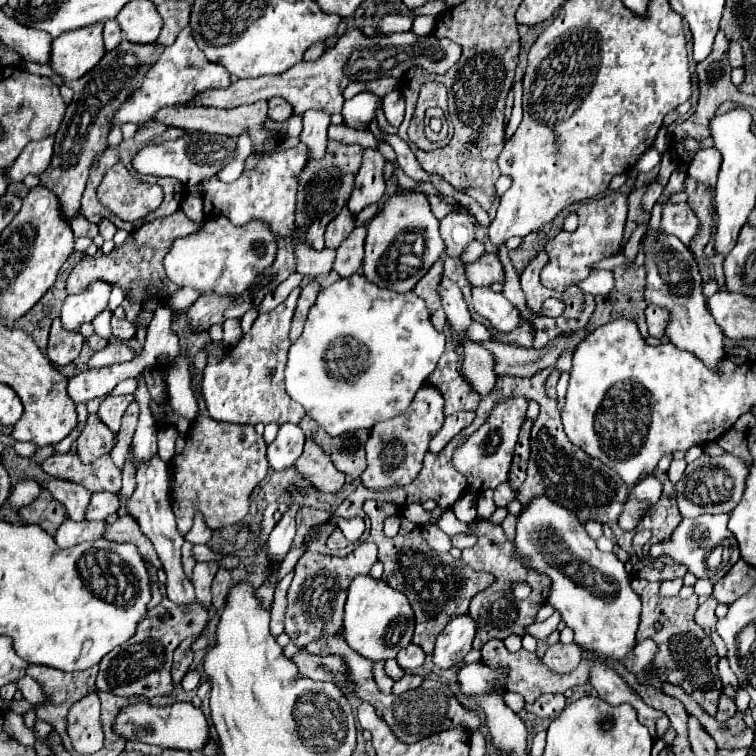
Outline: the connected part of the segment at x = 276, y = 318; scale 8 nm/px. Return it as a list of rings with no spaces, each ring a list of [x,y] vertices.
[[[296,287],[284,303],[280,303],[274,311],[260,315],[252,329],[242,335],[240,343],[224,353],[224,357],[208,355],[208,363],[204,369],[202,393],[206,401],[206,409],[212,419],[236,423],[236,425],[256,425],[256,423],[294,423],[298,425],[306,411],[292,401],[284,391],[284,367],[286,353],[290,343],[288,331],[292,323],[292,315],[296,309],[300,289]]]

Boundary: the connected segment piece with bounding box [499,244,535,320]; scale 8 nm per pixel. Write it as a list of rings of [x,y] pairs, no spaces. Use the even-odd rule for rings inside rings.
[[[505,244],[500,247],[499,258],[503,263],[506,277],[502,294],[519,309],[525,320],[532,320],[535,317],[535,314],[526,307],[524,293],[519,282],[519,275],[516,273],[510,258],[508,257],[508,249]]]

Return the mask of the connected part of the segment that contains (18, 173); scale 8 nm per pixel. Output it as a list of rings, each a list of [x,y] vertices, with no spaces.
[[[46,137],[42,141],[28,143],[28,147],[20,153],[20,157],[12,163],[12,167],[8,167],[8,171],[4,175],[12,183],[22,183],[26,175],[44,173],[46,167],[50,165],[52,145],[54,145],[54,137]]]

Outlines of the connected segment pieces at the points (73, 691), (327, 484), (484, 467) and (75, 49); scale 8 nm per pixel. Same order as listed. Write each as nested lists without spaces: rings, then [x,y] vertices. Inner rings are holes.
[[[30,665],[28,671],[26,671],[34,681],[40,683],[40,687],[42,687],[42,691],[44,691],[44,695],[46,695],[46,703],[40,705],[40,707],[36,705],[36,709],[38,709],[38,719],[40,719],[40,721],[46,721],[46,723],[50,723],[54,729],[58,729],[58,733],[60,733],[60,737],[62,737],[62,743],[64,743],[64,749],[70,751],[70,753],[74,753],[74,747],[72,747],[72,743],[70,743],[70,739],[68,739],[68,733],[66,733],[66,715],[68,715],[68,709],[70,709],[76,701],[80,701],[80,699],[84,699],[88,693],[96,691],[96,671],[98,671],[96,665],[90,667],[90,669],[86,669],[86,671],[74,671],[74,673],[56,671],[56,669],[52,669],[52,667],[44,667],[44,665]]]
[[[306,439],[304,453],[296,461],[296,471],[322,493],[338,493],[346,483],[346,475],[332,465],[330,457],[312,439]]]
[[[522,395],[498,397],[486,423],[476,433],[472,433],[470,439],[456,451],[454,467],[466,475],[468,489],[496,489],[500,483],[508,479],[514,445],[518,441],[520,427],[526,419],[526,407],[528,399]]]
[[[94,23],[92,27],[66,31],[64,35],[56,37],[52,41],[52,61],[50,61],[52,71],[58,73],[66,81],[86,75],[104,57],[106,49],[104,49],[104,41],[102,41],[102,29],[104,29],[104,23]]]

